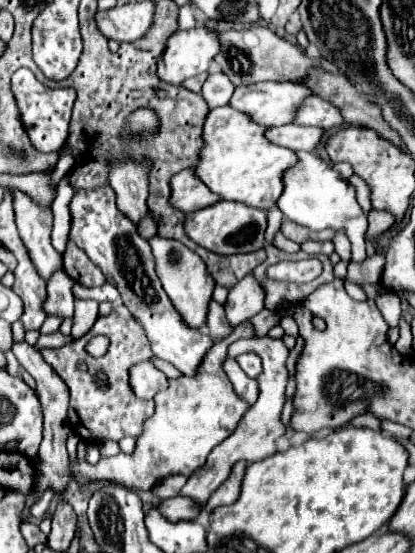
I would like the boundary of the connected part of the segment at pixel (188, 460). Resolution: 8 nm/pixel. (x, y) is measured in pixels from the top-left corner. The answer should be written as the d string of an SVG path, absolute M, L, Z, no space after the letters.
M240 324L228 338L214 344L210 354L206 354L206 362L202 362L202 370L198 378L180 376L168 382L168 388L154 396L156 412L146 420L142 436L136 440L136 450L128 456L114 456L102 458L98 464L90 466L88 462L70 462L72 474L84 482L118 482L130 490L150 490L160 480L170 474L184 474L190 476L198 468L206 464L208 454L224 442L236 428L238 422L244 418L250 404L238 400L228 376L222 370L226 360L228 346L240 338L254 336L252 324Z

